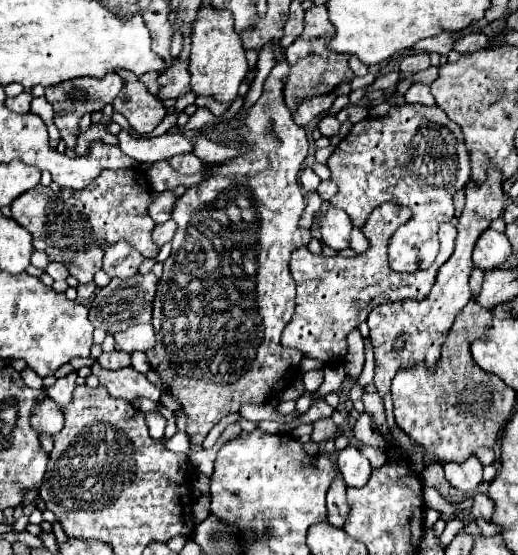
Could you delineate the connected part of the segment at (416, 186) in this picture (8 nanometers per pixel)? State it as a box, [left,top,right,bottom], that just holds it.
[327,103,471,273]

